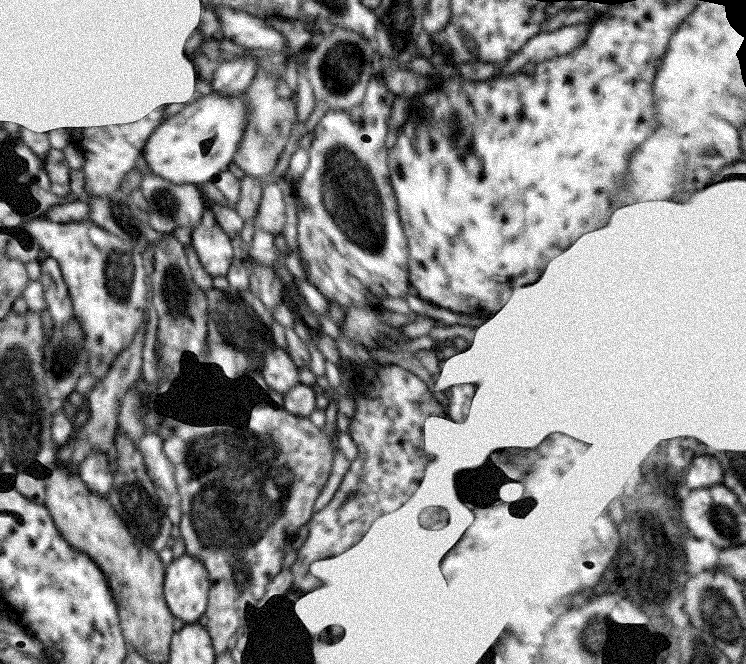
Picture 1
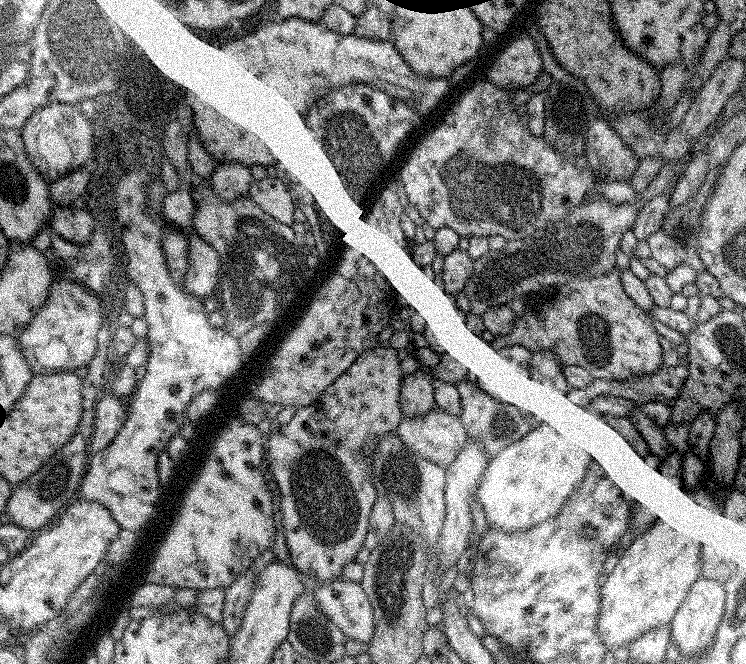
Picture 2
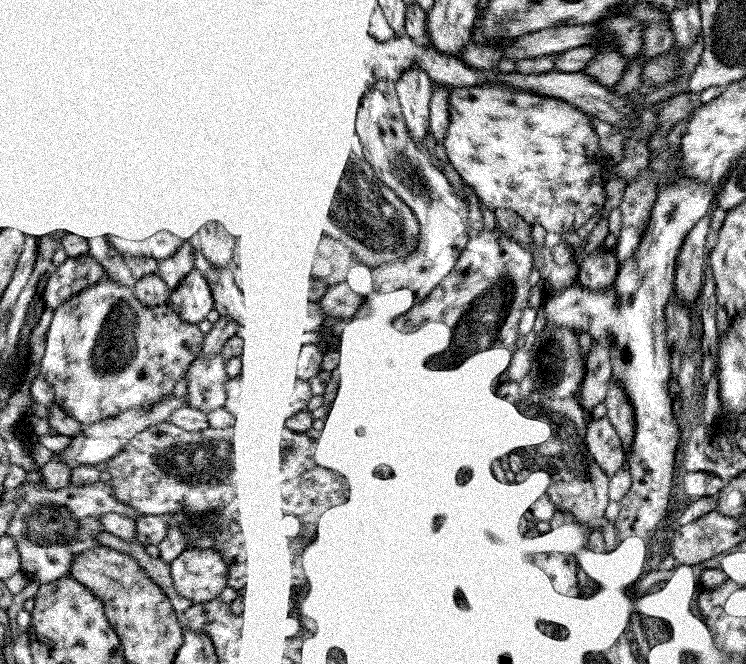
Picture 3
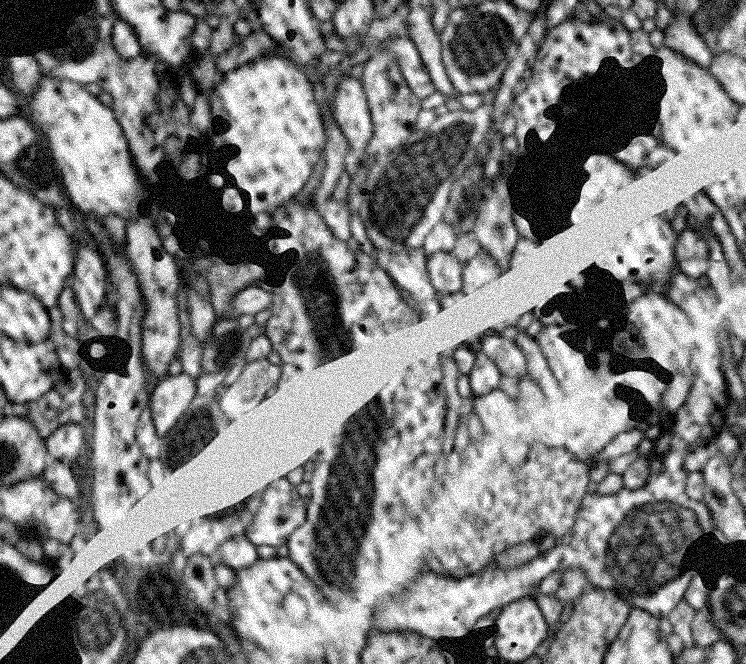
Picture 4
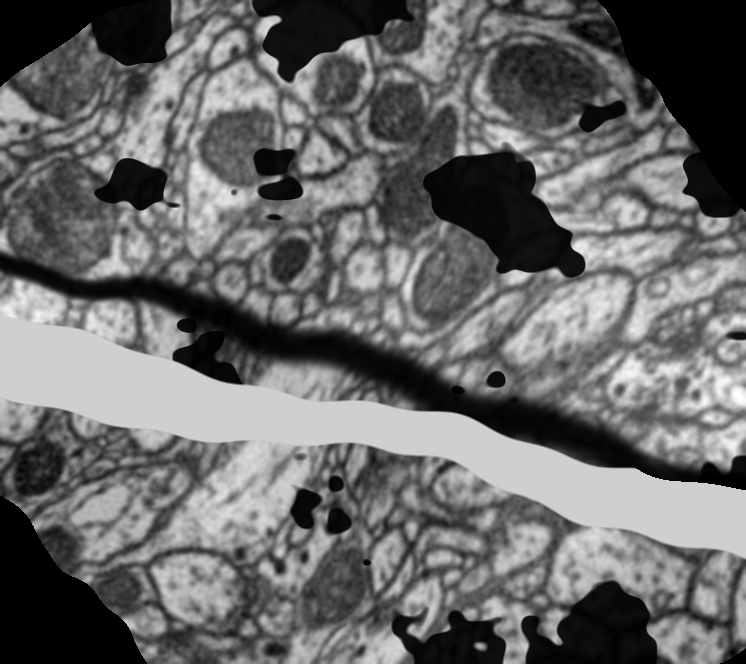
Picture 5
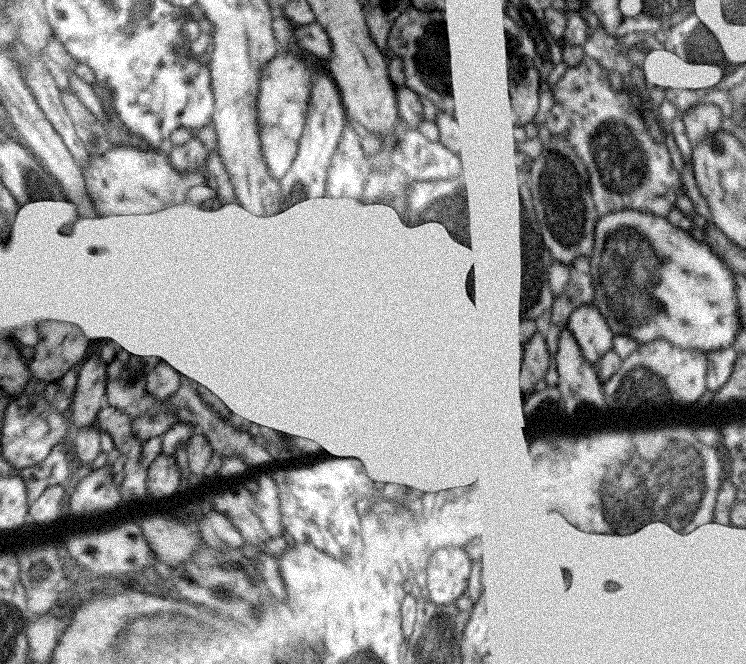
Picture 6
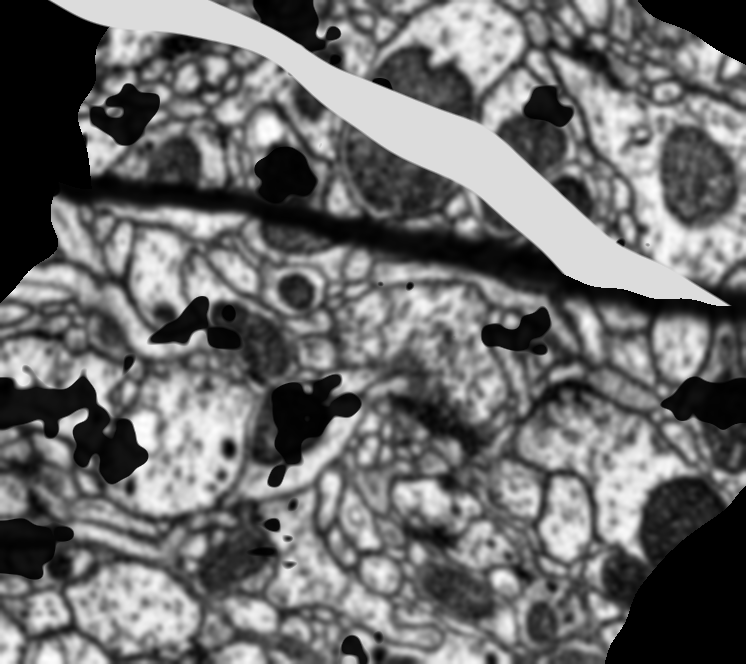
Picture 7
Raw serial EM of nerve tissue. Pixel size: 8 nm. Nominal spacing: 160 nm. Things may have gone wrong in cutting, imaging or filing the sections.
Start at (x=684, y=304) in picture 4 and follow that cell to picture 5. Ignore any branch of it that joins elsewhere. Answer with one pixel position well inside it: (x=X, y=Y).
(x=231, y=43)

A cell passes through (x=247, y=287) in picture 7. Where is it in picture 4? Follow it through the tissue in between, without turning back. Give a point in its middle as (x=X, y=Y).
(x=353, y=116)

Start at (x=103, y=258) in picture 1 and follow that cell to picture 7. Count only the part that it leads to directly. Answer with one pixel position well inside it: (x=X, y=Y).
(x=523, y=130)

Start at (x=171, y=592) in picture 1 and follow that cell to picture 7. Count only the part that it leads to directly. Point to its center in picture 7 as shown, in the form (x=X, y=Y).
(x=682, y=332)

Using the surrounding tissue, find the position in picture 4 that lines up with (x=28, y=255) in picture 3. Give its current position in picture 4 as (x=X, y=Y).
(x=736, y=271)

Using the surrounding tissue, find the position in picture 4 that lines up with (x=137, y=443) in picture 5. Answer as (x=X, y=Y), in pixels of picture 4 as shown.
(x=462, y=622)

